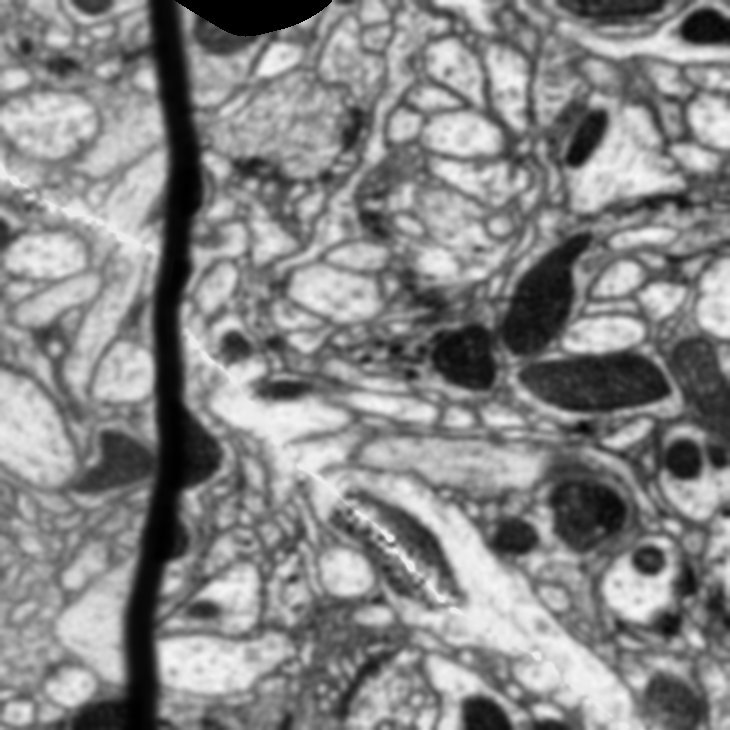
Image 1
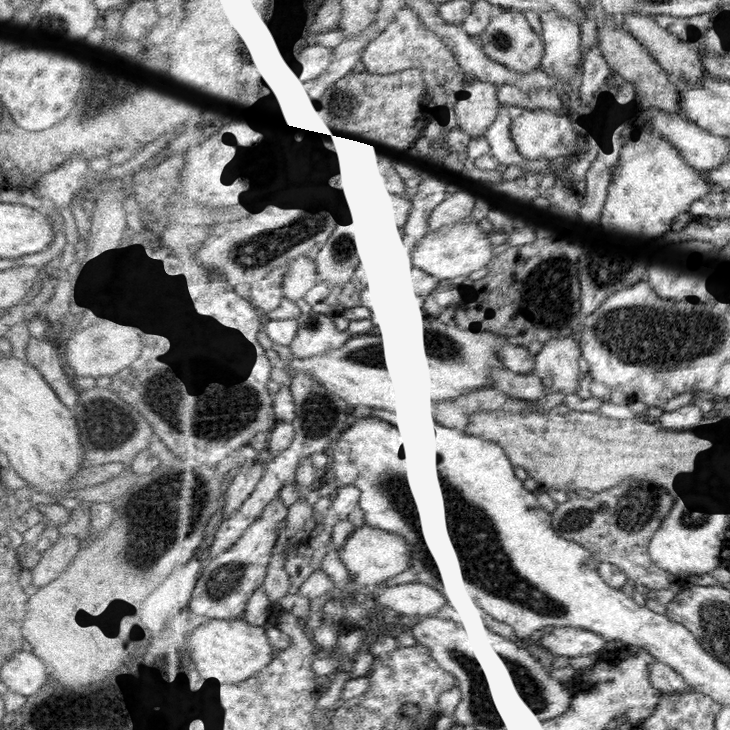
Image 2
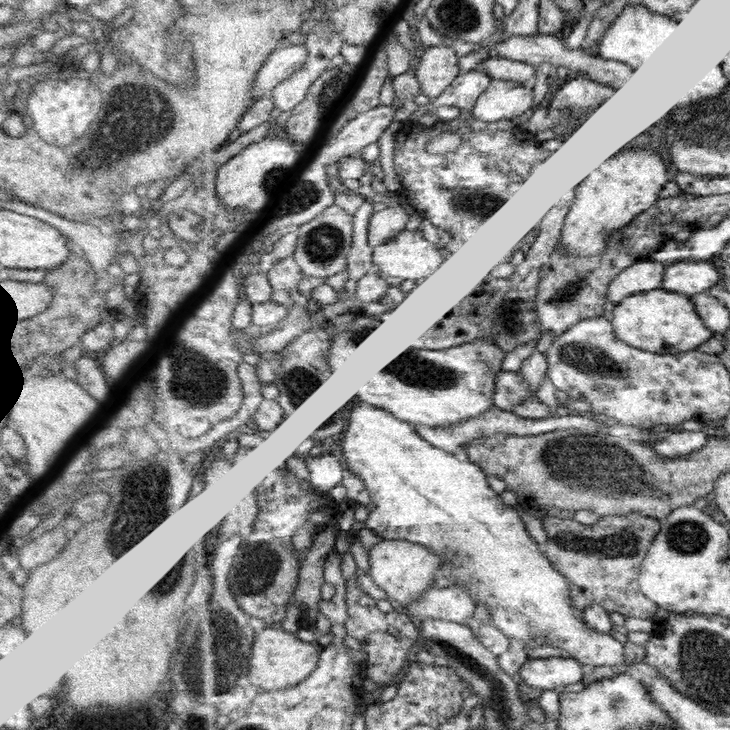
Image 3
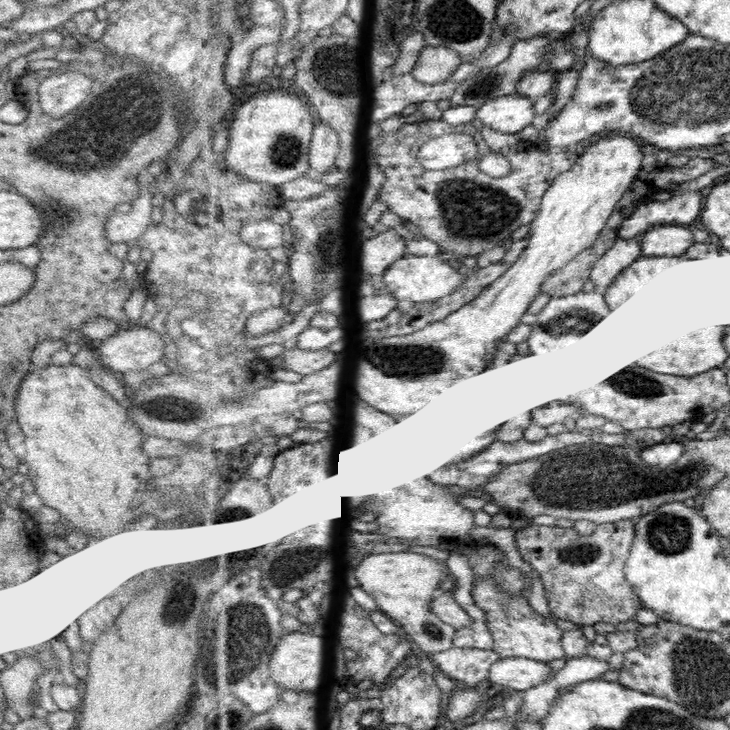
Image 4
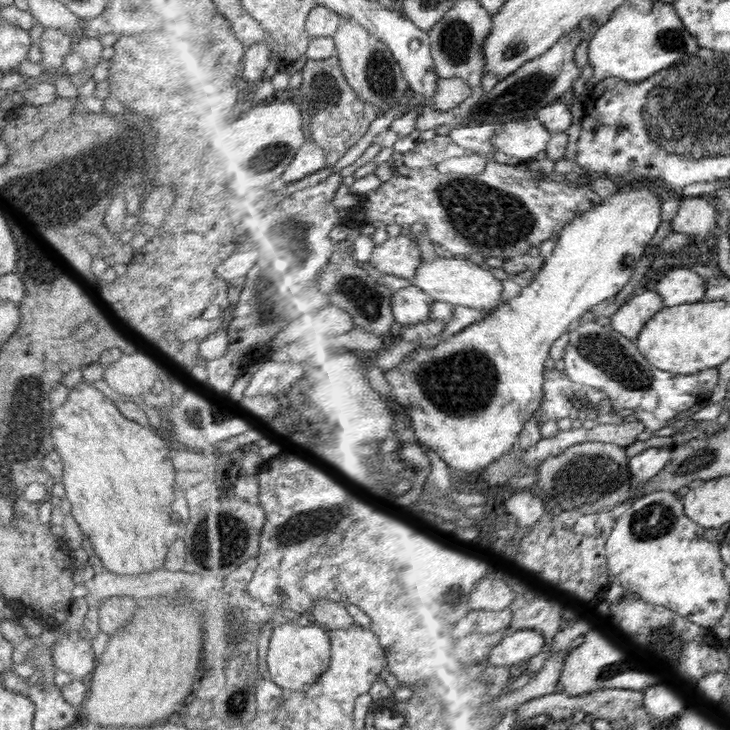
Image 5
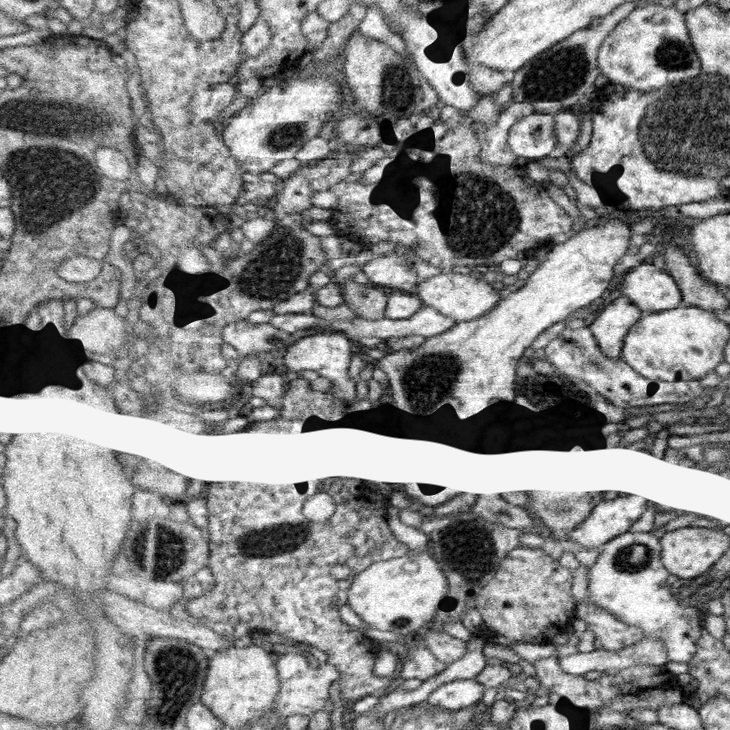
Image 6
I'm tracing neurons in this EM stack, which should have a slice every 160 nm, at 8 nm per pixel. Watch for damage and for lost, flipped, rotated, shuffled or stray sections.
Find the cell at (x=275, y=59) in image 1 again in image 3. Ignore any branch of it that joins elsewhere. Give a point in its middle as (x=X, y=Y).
(x=285, y=62)

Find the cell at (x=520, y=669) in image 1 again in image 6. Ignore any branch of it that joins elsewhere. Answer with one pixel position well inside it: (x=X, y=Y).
(x=458, y=695)

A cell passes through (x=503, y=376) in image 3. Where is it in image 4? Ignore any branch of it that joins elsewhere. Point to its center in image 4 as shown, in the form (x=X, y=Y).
(x=513, y=432)

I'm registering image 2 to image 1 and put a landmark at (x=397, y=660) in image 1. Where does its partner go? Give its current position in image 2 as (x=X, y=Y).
(x=412, y=642)

